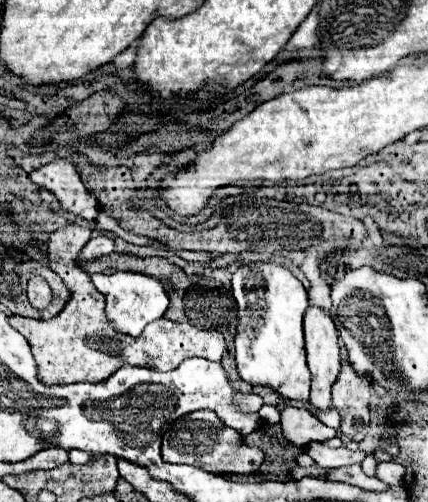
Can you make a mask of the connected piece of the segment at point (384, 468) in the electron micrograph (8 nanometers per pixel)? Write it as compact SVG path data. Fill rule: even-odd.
M395 462L377 464L377 470L375 470L375 476L381 478L385 484L401 484L399 480L403 480L403 474L405 474L405 468Z

